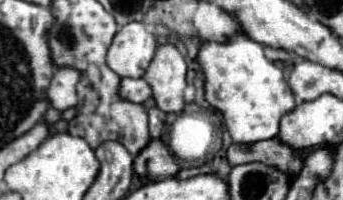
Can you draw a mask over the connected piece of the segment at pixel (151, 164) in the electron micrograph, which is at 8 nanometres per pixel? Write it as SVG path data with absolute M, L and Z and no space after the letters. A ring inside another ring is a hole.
M153 139L135 159L135 171L151 179L175 177L179 173L179 165L175 155L167 147L159 139Z

